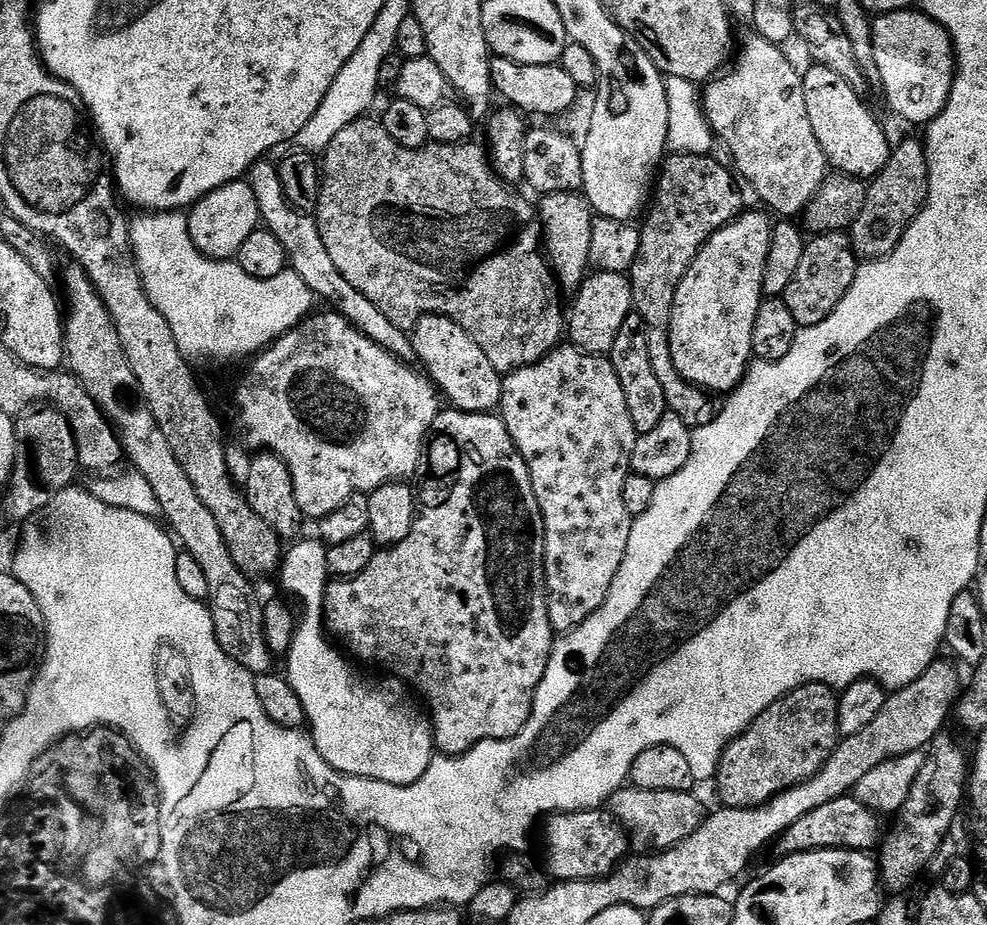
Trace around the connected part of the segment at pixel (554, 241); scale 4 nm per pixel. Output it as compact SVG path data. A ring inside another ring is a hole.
M583 191L545 192L538 200L538 215L542 229L542 244L559 287L565 293L568 291L568 294L574 294L590 272L590 237L596 221L590 202L584 197Z

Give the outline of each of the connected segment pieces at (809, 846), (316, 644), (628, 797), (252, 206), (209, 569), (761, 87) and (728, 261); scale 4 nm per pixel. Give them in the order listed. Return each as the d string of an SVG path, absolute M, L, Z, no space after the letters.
M855 795L834 798L826 802L826 806L818 806L818 810L810 810L806 818L798 818L790 830L780 835L778 847L784 856L793 856L799 852L820 852L824 848L845 848L848 852L868 852L881 843L881 817L874 810L862 806Z
M297 539L293 543L297 544L289 552L287 549L283 553L282 563L278 569L278 580L284 583L285 590L300 603L296 633L286 655L286 661L288 661L286 675L290 686L294 686L294 694L302 698L302 710L314 746L320 757L343 776L361 776L367 780L377 780L398 786L418 782L418 778L426 774L434 758L431 719L425 715L422 708L420 713L419 706L412 701L413 693L404 681L395 678L371 680L370 677L355 672L352 669L353 661L330 639L324 623L324 592L330 583L328 548L319 539L304 539Z
M625 786L612 795L610 811L626 829L630 844L637 853L651 854L665 852L678 846L703 822L706 809L692 792L671 792L670 790L642 790Z
M244 178L233 180L231 184L203 196L192 205L187 218L188 233L194 238L194 246L212 260L232 260L242 242L246 242L246 238L250 238L250 234L262 224L258 198Z
M70 264L65 272L63 269L62 280L63 276L68 294L65 351L69 371L79 378L83 388L98 402L104 416L112 421L130 466L150 482L154 494L158 495L163 517L174 528L173 533L183 549L197 559L198 566L205 572L206 582L210 584L208 607L222 650L255 677L273 671L274 655L264 637L262 602L251 586L251 579L234 562L214 514L203 505L148 407L141 383L122 350L113 316L80 265Z
M748 30L744 41L741 44L739 41L738 55L731 68L707 81L702 92L704 113L712 131L719 143L721 140L728 147L729 154L736 159L735 171L742 180L744 175L743 183L748 183L756 191L756 196L765 204L761 204L765 209L771 210L780 218L799 217L818 194L824 179L830 175L828 159L822 146L818 146L818 138L814 138L810 114L806 114L804 77L790 66L781 45L766 42L766 38L759 36L755 30Z
M741 211L740 215L728 224L722 230L718 230L708 239L707 246L698 254L698 258L694 258L694 262L690 266L690 270L686 270L686 274L682 278L682 282L678 282L678 290L674 294L674 306L672 307L672 317L670 318L670 356L674 358L674 366L678 369L678 374L682 374L682 378L686 378L686 382L696 385L698 388L704 389L709 394L717 394L716 392L724 392L730 394L735 388L744 381L744 375L747 374L750 365L753 363L754 357L752 347L754 346L754 318L758 318L758 310L760 304L766 298L764 295L764 279L766 278L766 258L770 255L770 238L772 237L773 217L767 211L760 212Z

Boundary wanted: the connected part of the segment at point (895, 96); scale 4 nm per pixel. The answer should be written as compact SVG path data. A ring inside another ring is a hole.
M920 10L885 12L872 21L872 41L874 42L874 62L882 78L882 95L888 104L904 120L912 124L927 126L946 106L950 98L952 83L956 81L956 53L952 50L952 37L936 20L924 15Z

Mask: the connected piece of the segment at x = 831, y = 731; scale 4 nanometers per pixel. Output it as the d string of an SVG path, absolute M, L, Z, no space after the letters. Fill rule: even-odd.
M803 684L771 704L737 740L728 743L728 749L722 754L715 778L715 783L720 784L719 803L725 808L757 808L778 794L814 778L814 774L826 766L830 754L842 739L838 726L839 705L837 693L825 684Z

